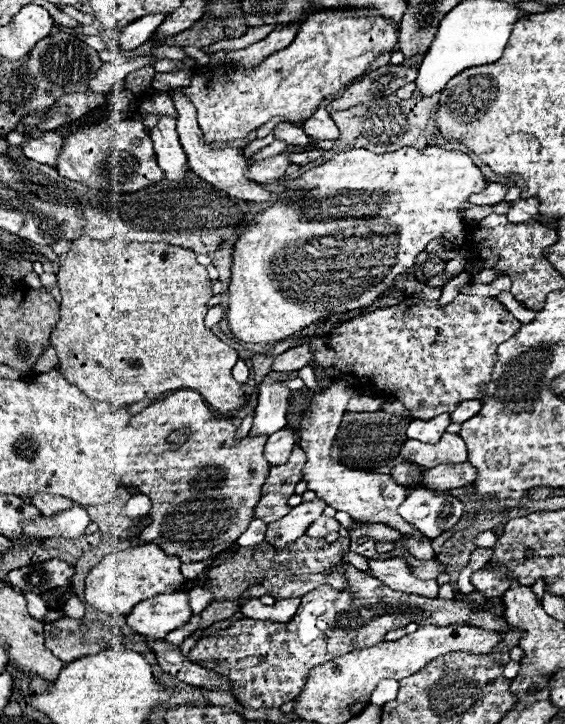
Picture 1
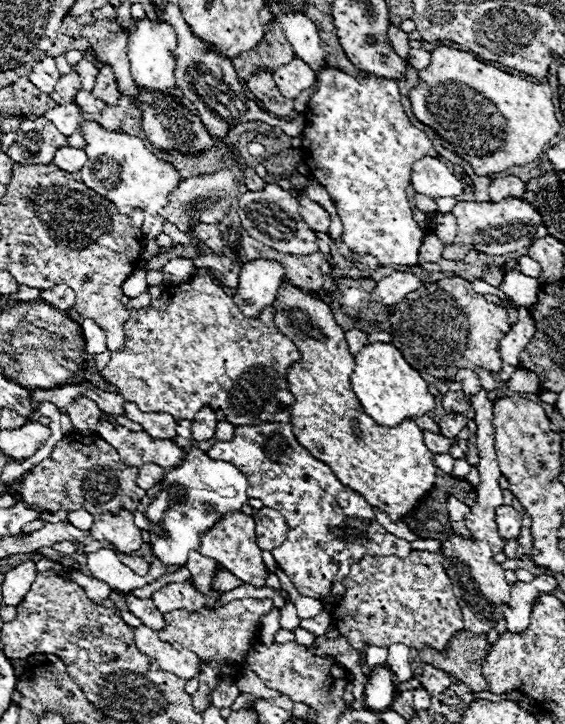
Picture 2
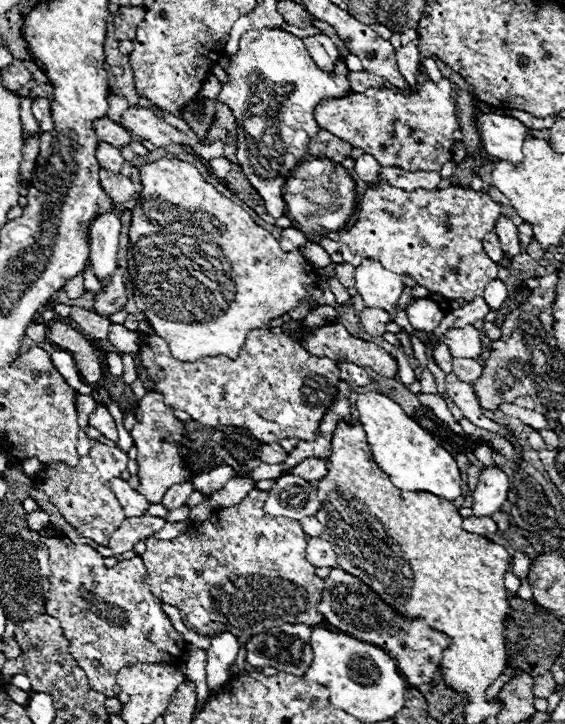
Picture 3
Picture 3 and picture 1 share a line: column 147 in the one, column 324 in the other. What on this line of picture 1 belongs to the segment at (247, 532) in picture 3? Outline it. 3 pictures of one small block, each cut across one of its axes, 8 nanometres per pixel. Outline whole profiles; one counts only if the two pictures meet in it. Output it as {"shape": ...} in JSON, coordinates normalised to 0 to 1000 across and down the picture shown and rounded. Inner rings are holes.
{"shape":[[[535,740],[531,746],[510,751],[510,757],[503,760],[488,760],[474,749],[421,757],[407,776],[396,776],[368,790],[365,809],[379,818],[379,829],[411,829],[425,837],[435,826],[460,826],[471,818],[478,818],[485,826],[531,826],[566,807],[609,812],[605,790],[573,790],[588,779],[609,779],[602,762],[616,760],[616,751],[619,746],[605,740],[591,751],[577,751],[577,746],[545,746],[545,740]]]}

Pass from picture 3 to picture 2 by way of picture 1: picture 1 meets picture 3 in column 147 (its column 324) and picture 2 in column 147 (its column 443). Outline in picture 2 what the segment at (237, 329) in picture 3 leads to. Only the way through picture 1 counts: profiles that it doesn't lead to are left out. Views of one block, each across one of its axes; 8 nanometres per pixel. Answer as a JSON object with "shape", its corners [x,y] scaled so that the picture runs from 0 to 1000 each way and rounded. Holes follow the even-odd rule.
{"shape":[[[152,166],[145,171],[145,188],[156,196],[156,227],[142,235],[145,251],[188,276],[195,276],[223,298],[230,298],[237,287],[248,287],[257,293],[251,326],[274,330],[288,320],[288,312],[297,307],[281,297],[280,290],[297,282],[297,271],[315,260],[322,249],[319,238],[301,224],[269,213],[248,191],[230,188],[223,182],[191,182],[177,171]]]}

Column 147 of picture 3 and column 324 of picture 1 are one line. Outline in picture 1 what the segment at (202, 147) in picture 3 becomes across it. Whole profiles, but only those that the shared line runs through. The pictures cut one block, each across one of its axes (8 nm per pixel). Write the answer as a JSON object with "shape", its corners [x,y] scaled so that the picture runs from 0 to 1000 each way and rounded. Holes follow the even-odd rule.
{"shape":[[[563,149],[538,171],[535,171],[538,182],[545,182],[545,188],[552,188],[552,193],[595,193],[598,191],[598,177],[588,169],[584,157],[577,149]]]}

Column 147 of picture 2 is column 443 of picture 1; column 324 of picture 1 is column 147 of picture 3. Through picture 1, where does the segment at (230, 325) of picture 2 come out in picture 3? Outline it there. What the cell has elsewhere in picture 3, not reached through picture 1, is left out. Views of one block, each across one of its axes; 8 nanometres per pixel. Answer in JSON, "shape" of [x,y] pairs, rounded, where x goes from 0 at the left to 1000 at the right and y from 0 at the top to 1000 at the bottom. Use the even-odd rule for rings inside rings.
{"shape":[[[474,453],[446,456],[435,464],[435,475],[418,497],[400,492],[361,492],[347,500],[312,497],[290,467],[262,461],[248,472],[248,503],[262,522],[273,528],[273,539],[290,547],[290,558],[304,566],[326,566],[340,580],[365,588],[418,588],[435,591],[464,610],[492,610],[499,605],[531,605],[552,610],[570,575],[595,552],[595,530],[602,528],[602,511],[591,497],[545,489],[524,470],[506,461],[481,461]]]}

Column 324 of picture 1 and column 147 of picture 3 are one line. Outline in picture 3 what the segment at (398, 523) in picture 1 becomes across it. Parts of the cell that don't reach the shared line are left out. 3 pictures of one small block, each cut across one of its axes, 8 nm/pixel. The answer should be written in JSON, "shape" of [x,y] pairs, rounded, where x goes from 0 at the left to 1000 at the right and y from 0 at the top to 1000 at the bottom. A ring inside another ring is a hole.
{"shape":[[[262,539],[248,555],[248,577],[241,588],[230,594],[237,613],[244,619],[244,657],[248,657],[248,671],[244,680],[265,693],[265,696],[283,696],[290,680],[319,666],[336,663],[336,652],[326,646],[326,630],[329,630],[329,616],[322,608],[326,591],[319,580],[308,577],[304,564],[290,558],[290,550],[283,541]]]}

